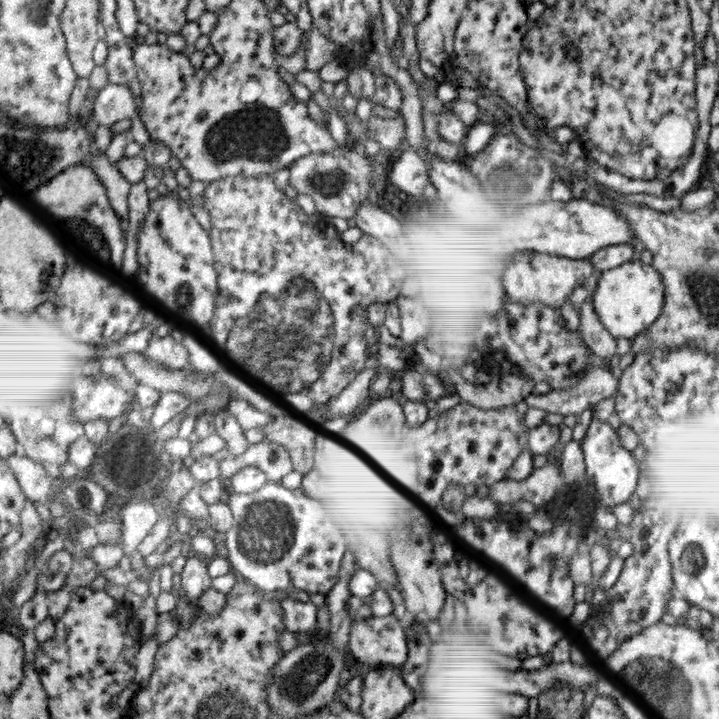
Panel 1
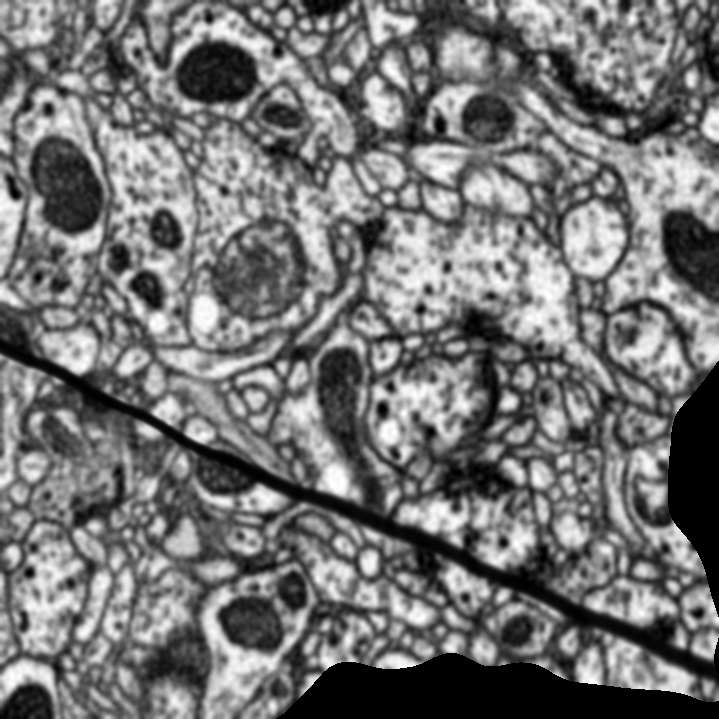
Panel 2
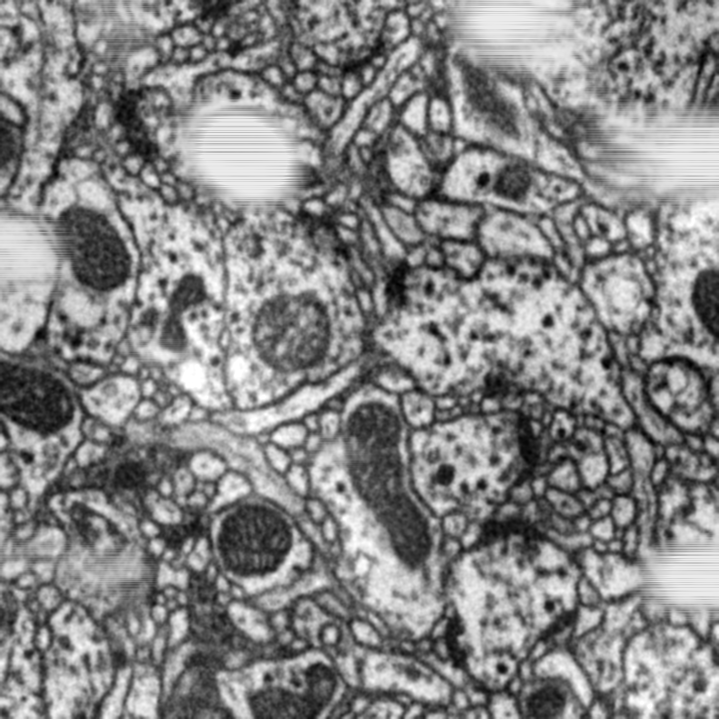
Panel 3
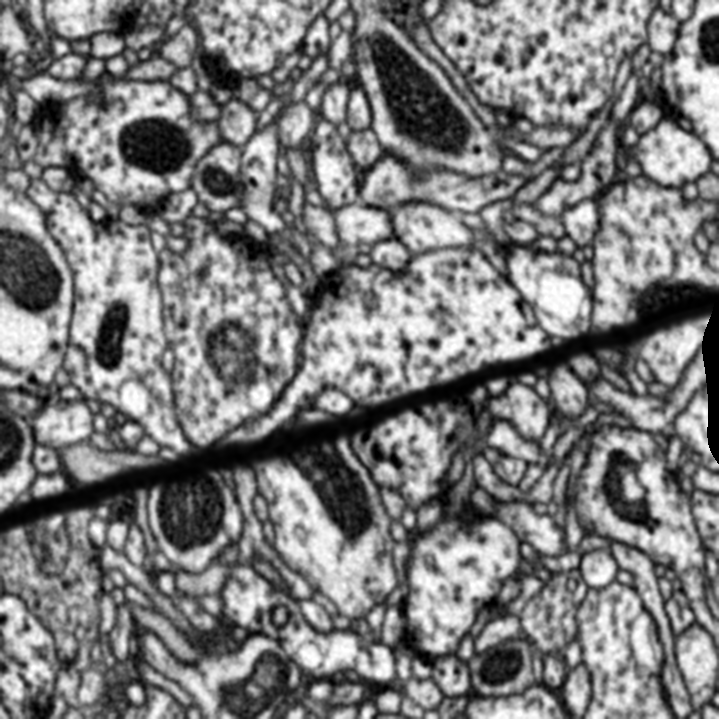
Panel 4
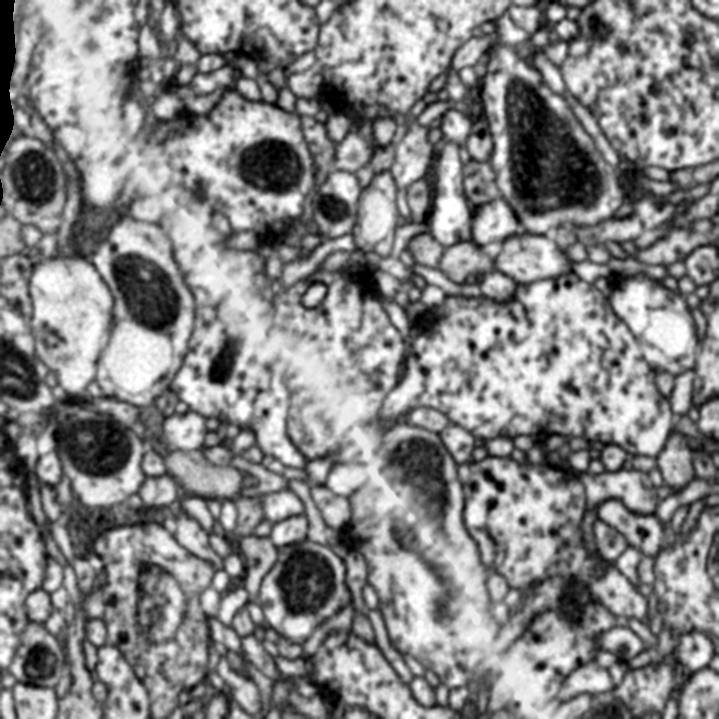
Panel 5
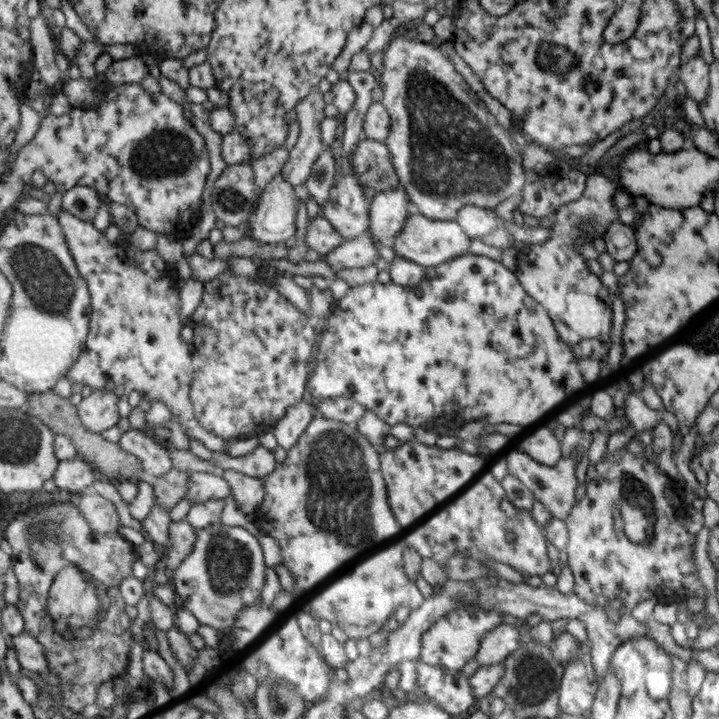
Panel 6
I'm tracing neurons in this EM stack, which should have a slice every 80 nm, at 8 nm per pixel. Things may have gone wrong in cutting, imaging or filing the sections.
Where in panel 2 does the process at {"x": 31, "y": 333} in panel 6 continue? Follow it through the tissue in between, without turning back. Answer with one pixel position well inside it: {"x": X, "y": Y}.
{"x": 55, "y": 145}

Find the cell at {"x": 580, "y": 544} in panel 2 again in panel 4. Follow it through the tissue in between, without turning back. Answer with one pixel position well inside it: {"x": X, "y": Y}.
{"x": 540, "y": 532}

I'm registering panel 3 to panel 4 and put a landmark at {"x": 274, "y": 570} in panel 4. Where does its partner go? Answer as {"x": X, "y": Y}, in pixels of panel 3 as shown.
{"x": 330, "y": 595}

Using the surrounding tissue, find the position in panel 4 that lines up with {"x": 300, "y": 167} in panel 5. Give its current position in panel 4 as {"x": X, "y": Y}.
{"x": 175, "y": 144}

